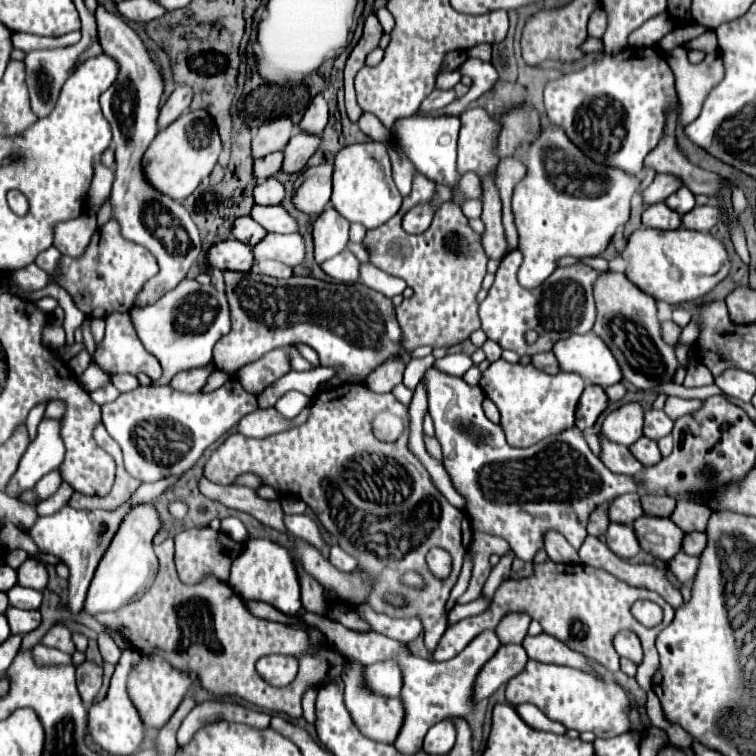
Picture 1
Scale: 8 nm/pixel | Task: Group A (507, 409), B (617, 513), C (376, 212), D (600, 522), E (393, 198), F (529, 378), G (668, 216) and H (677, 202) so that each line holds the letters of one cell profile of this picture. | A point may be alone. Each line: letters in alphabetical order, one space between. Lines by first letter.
A F
B
C E
D
G
H

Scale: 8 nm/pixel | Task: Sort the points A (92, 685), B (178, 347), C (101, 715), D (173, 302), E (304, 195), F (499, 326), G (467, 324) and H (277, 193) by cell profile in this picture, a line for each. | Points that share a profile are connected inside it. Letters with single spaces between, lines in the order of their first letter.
A
B D
C
E
F
G
H

